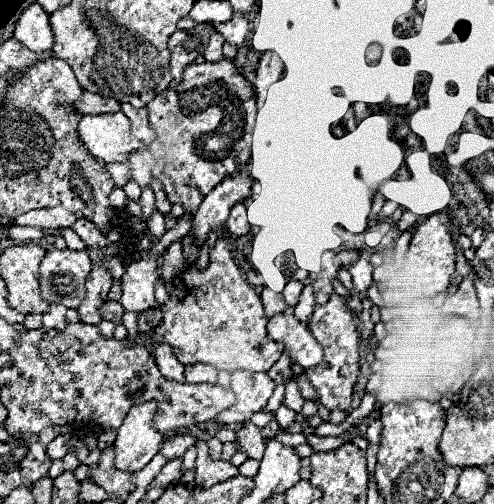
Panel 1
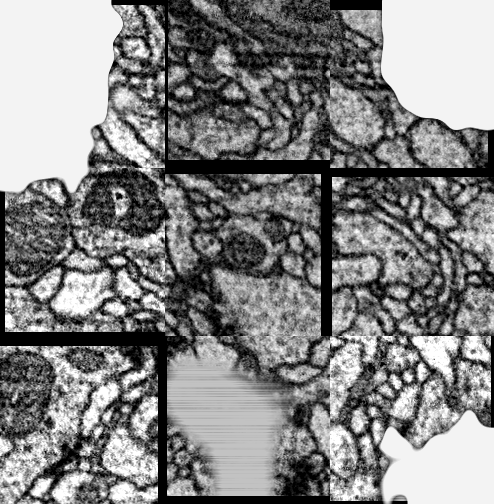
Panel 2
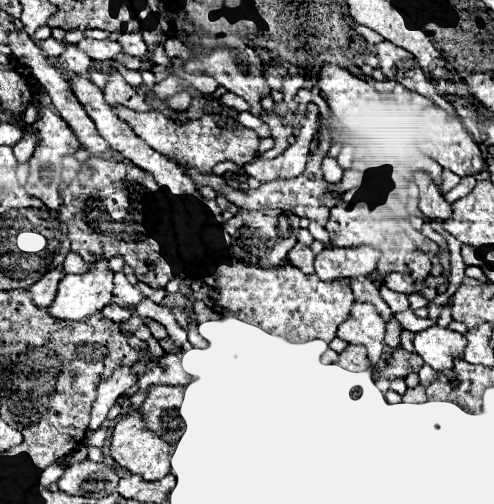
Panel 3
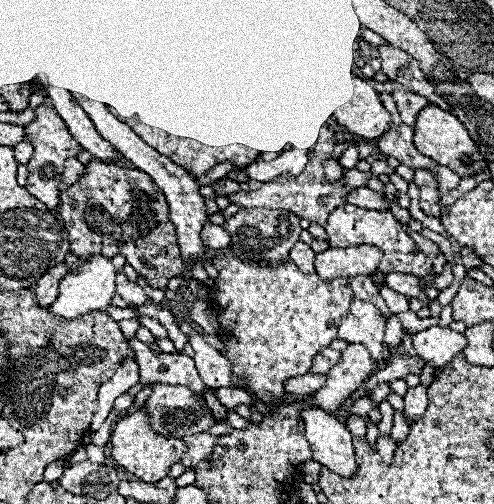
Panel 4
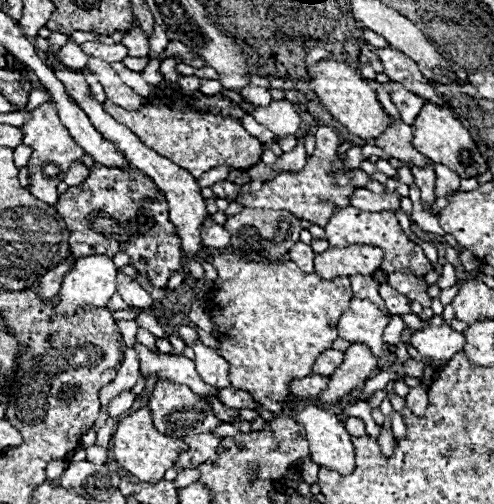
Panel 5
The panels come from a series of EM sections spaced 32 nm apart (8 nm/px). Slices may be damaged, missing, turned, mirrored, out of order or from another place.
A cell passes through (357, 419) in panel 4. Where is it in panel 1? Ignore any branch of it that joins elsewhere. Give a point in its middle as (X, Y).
(174, 447)

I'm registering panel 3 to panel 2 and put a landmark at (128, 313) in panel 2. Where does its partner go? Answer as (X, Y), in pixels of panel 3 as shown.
(124, 318)

